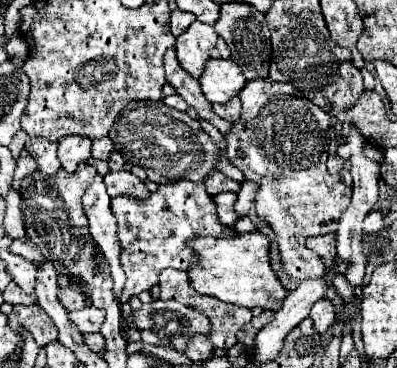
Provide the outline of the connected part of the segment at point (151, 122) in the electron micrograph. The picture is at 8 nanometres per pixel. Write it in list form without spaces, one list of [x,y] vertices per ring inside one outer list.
[[[135,101],[129,103],[113,123],[109,139],[123,159],[131,165],[143,167],[147,177],[161,183],[177,183],[179,179],[205,181],[221,157],[221,149],[213,139],[191,119],[185,111],[171,109],[161,101]]]

